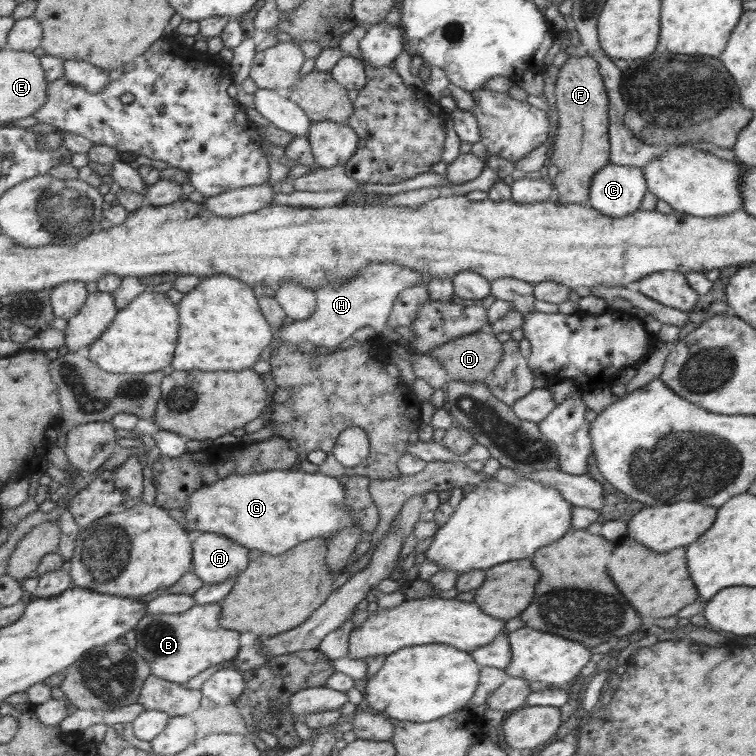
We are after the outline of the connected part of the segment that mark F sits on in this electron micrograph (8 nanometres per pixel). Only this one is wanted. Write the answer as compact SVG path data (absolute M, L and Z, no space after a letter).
M580 53L577 57L570 57L564 62L562 67L559 68L558 77L555 84L555 96L556 96L556 106L558 109L558 134L554 139L554 144L552 146L552 156L550 156L549 164L554 164L554 166L558 167L558 174L551 181L554 184L554 188L556 192L558 192L558 200L557 203L561 204L574 204L574 205L587 205L589 189L591 185L591 180L594 174L598 172L603 166L606 166L609 162L609 154L610 154L610 145L609 145L609 98L606 94L606 89L603 83L603 78L601 72L599 71L599 64L596 62L590 55Z

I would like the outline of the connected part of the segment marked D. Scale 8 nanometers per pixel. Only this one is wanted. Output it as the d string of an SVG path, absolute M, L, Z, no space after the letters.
M481 330L477 333L471 333L465 338L456 338L454 341L431 350L428 355L434 355L443 362L451 380L484 383L484 378L501 364L504 353L505 345L498 341L495 334Z

